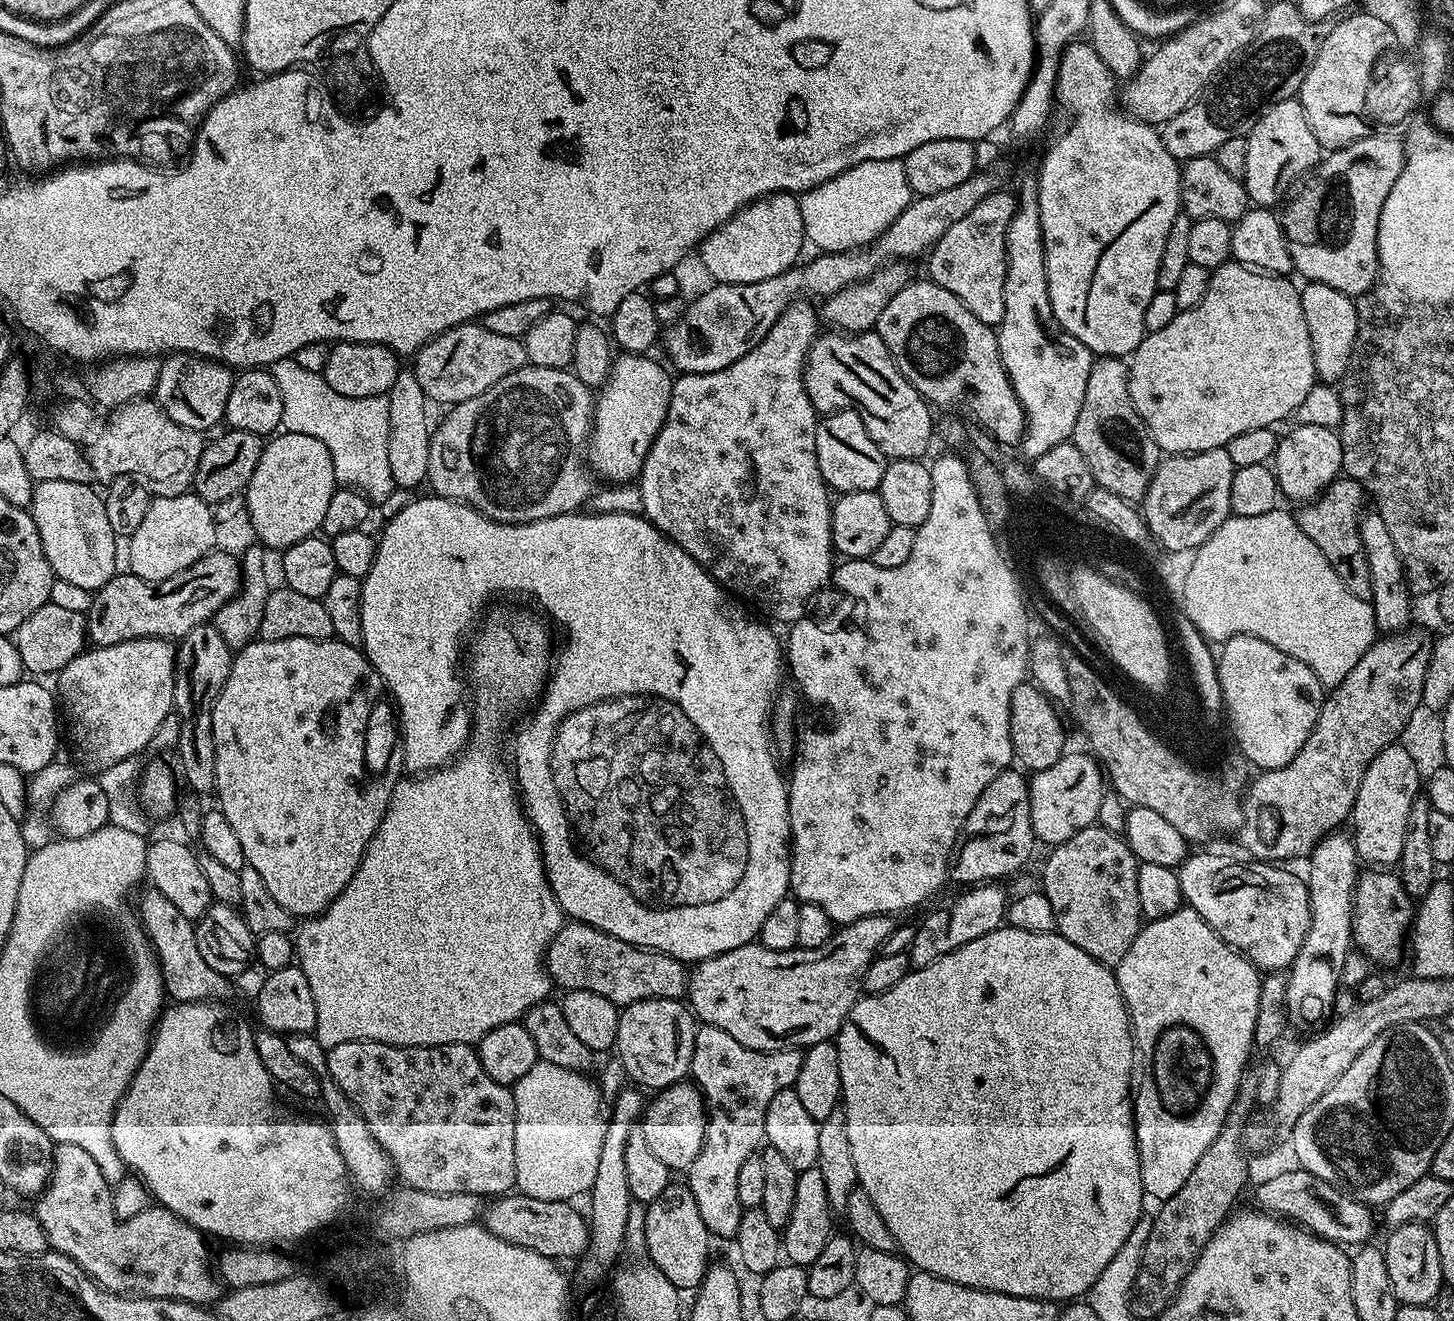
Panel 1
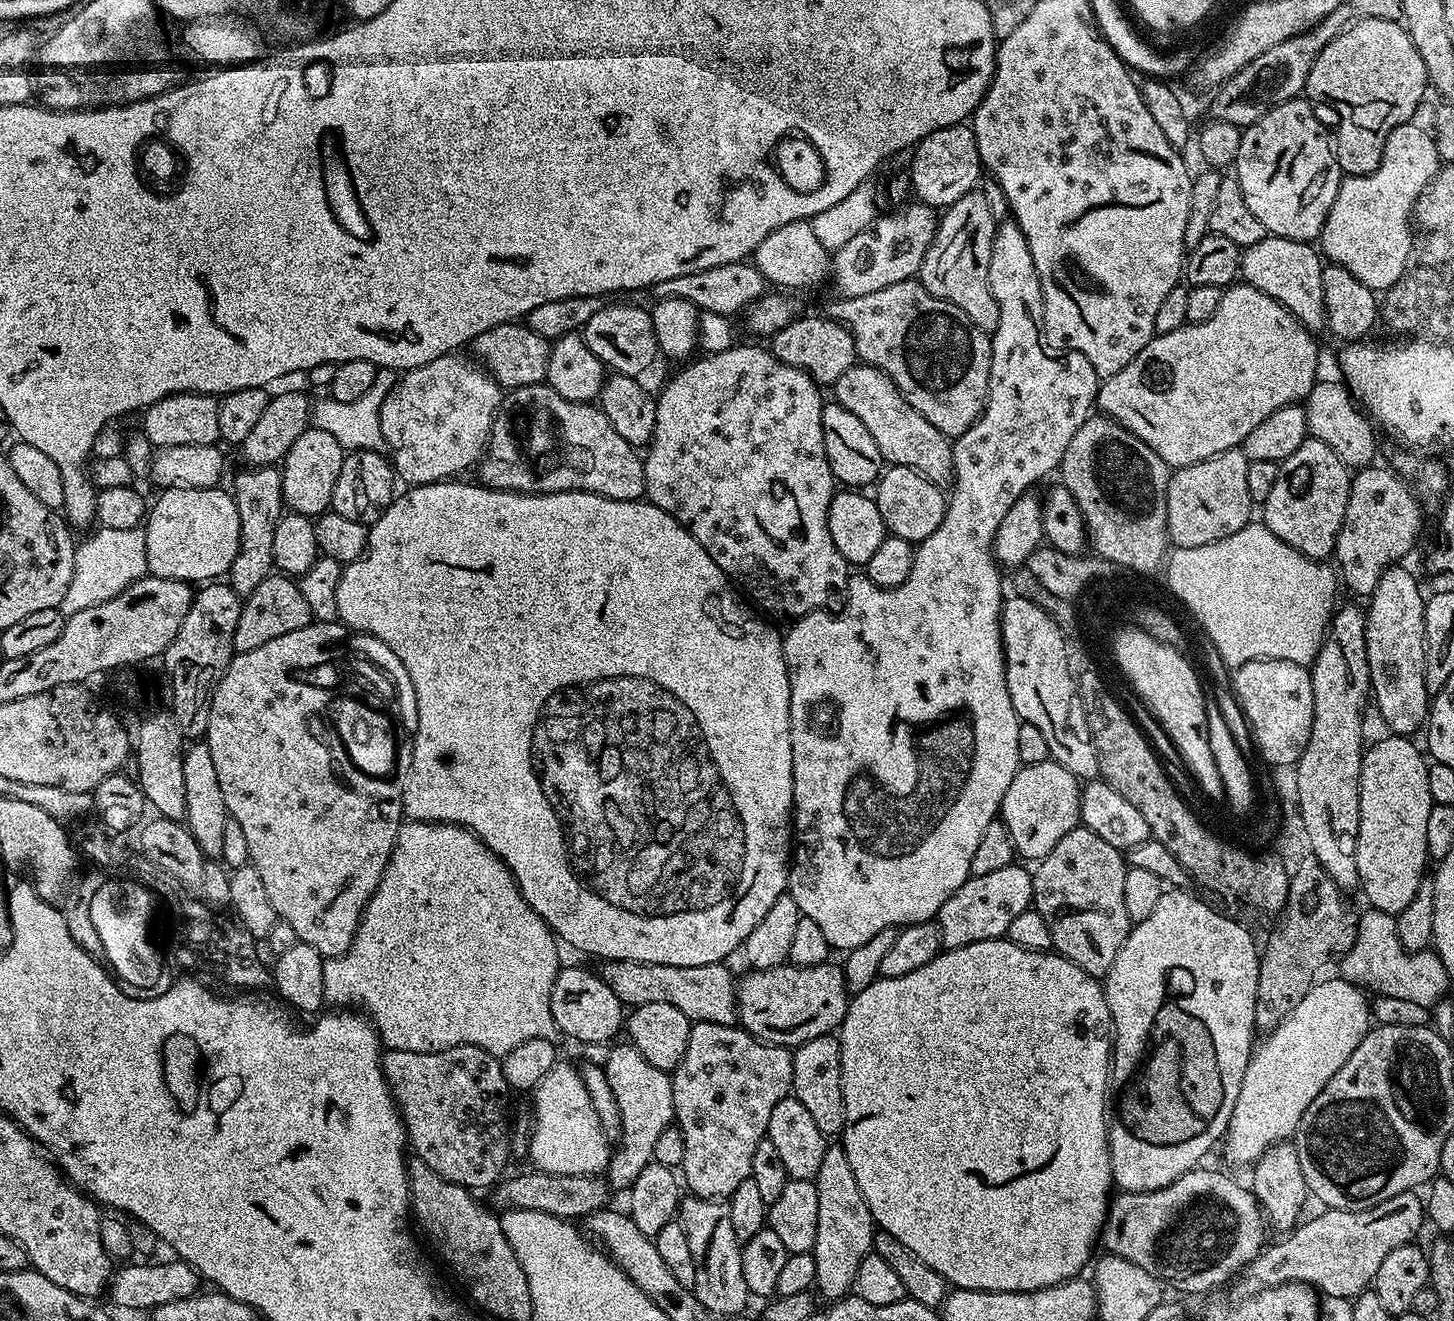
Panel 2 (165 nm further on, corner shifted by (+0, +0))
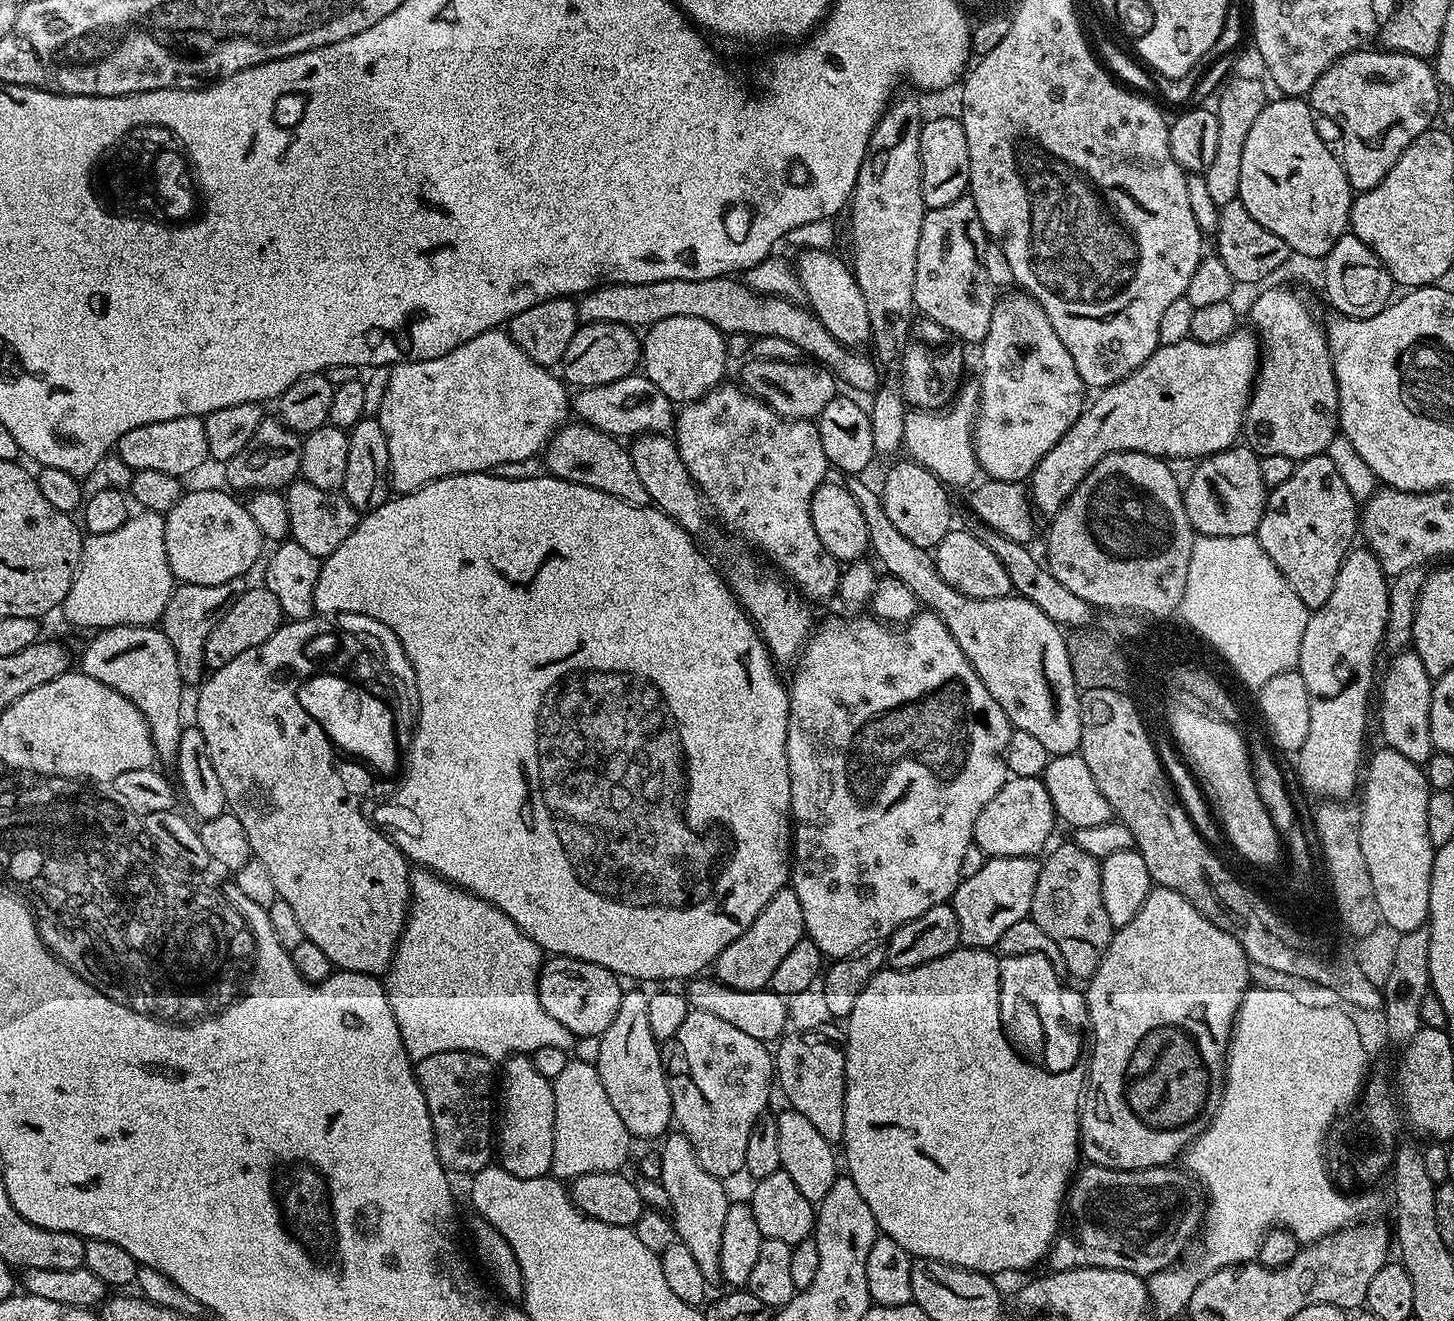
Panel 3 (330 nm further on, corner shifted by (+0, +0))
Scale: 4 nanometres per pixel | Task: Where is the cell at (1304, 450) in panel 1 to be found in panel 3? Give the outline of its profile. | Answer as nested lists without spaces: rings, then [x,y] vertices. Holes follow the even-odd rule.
[[[1328,455],[1311,456],[1299,461],[1294,474],[1290,474],[1282,486],[1269,491],[1268,502],[1254,535],[1260,541],[1262,550],[1266,550],[1270,562],[1278,566],[1304,605],[1310,610],[1322,607],[1334,590],[1334,578],[1338,578],[1340,564],[1354,547],[1352,539],[1358,536],[1358,503],[1346,488],[1346,483],[1342,482],[1337,467]]]

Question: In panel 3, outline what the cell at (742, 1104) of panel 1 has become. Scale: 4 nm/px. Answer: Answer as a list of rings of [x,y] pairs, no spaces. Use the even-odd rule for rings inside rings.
[[[690,1010],[686,1018],[682,1021],[682,1026],[678,1026],[678,1034],[675,1040],[671,1041],[670,1048],[672,1053],[666,1056],[666,1075],[668,1078],[668,1089],[672,1099],[672,1115],[674,1124],[679,1131],[684,1133],[686,1138],[690,1138],[690,1146],[694,1146],[694,1154],[698,1154],[698,1162],[702,1162],[702,1170],[721,1178],[728,1176],[741,1175],[744,1172],[744,1163],[746,1162],[746,1141],[750,1138],[750,1130],[754,1130],[754,1122],[758,1122],[760,1116],[765,1115],[768,1099],[774,1092],[774,1056],[770,1051],[769,1045],[758,1038],[750,1038],[750,1034],[745,1034],[742,1030],[737,1030],[730,1026],[730,1022],[722,1022],[722,1018],[709,1012],[697,1012]]]

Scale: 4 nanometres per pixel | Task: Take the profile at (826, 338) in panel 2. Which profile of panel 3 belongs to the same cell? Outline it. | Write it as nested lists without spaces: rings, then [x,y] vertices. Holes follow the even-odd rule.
[[[748,358],[740,368],[739,387],[758,397],[780,416],[788,420],[815,421],[826,410],[826,405],[838,395],[838,381],[827,368],[816,362],[795,360],[761,360]]]

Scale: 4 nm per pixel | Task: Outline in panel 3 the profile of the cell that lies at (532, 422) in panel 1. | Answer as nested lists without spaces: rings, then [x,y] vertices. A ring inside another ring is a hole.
[[[568,422],[557,428],[542,453],[542,461],[544,460],[545,466],[548,467],[545,468],[547,475],[602,490],[602,494],[610,494],[627,504],[647,505],[649,498],[646,489],[642,487],[638,473],[634,471],[634,462],[630,462],[627,447],[617,437],[607,436],[588,424],[572,423]]]

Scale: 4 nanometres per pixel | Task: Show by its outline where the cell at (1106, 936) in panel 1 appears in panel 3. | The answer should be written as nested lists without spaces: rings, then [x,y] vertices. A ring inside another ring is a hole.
[[[1074,842],[1060,844],[1056,849],[1054,848],[1043,857],[1038,874],[1038,886],[1034,886],[1030,919],[1038,926],[1042,926],[1042,931],[1053,940],[1054,946],[1058,946],[1058,951],[1062,953],[1062,958],[1066,962],[1068,976],[1071,979],[1087,982],[1098,970],[1114,935],[1110,914],[1106,914],[1106,906],[1102,906],[1100,861],[1095,860]]]

